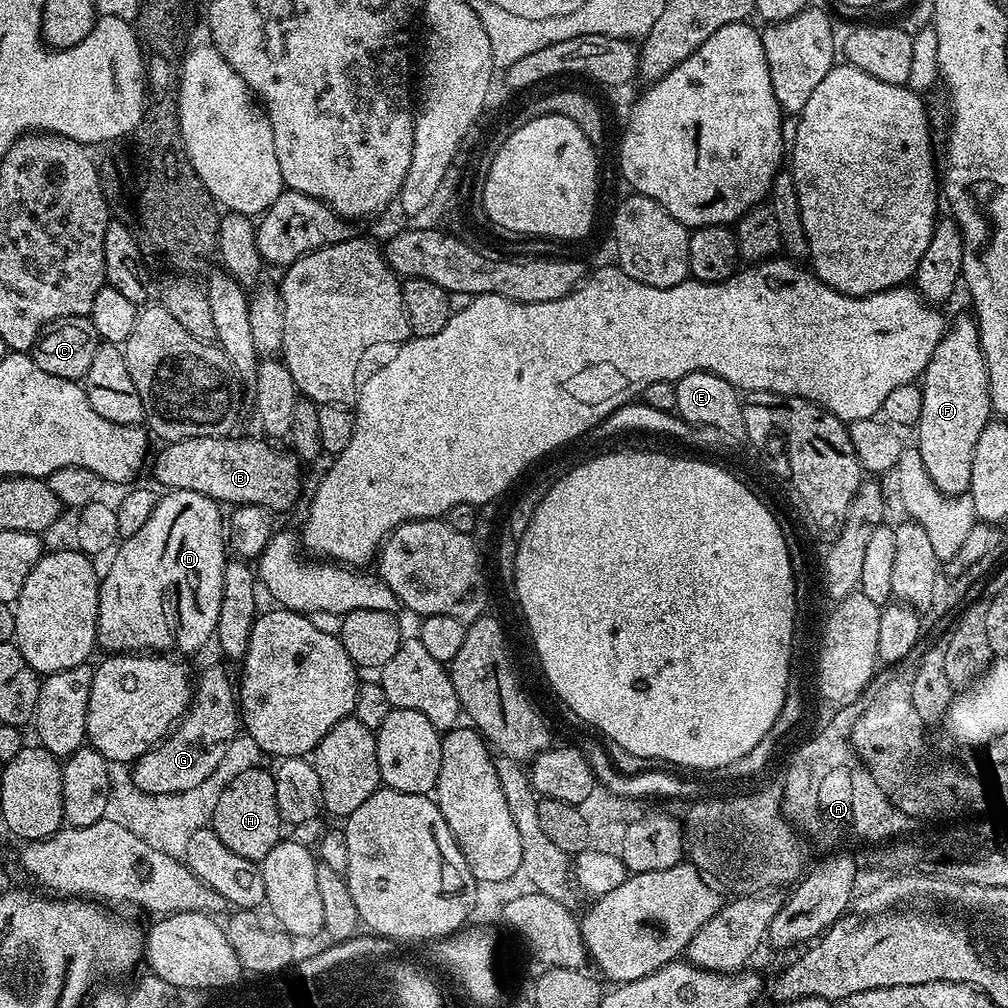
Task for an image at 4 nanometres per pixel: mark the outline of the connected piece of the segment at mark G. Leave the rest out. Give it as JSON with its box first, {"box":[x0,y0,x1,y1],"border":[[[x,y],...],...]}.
{"box":[131,664,241,795],"border":[[[212,664],[201,670],[197,680],[195,677],[188,711],[180,717],[172,731],[131,765],[134,785],[152,795],[178,794],[179,791],[191,790],[218,770],[218,762],[225,756],[230,742],[241,732],[238,692],[233,677],[231,680],[226,669]]]}

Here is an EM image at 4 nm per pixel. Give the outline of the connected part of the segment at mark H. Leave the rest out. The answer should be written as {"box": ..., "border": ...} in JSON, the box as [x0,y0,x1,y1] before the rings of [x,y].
{"box":[211,767,282,861],"border":[[[267,767],[243,771],[222,794],[219,795],[218,806],[214,809],[211,829],[218,834],[222,846],[226,850],[234,850],[234,854],[242,854],[247,860],[262,861],[270,850],[282,839],[282,823],[278,814],[275,797],[275,778]]]}

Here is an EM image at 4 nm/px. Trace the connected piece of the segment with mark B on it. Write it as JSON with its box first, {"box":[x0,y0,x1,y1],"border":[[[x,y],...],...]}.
{"box":[151,435,301,514],"border":[[[235,435],[203,436],[202,438],[186,438],[174,440],[163,445],[164,449],[151,461],[152,472],[164,490],[194,490],[198,494],[208,496],[221,506],[237,504],[253,504],[262,506],[273,514],[284,512],[300,496],[301,461],[291,451],[283,452],[280,446],[273,446],[267,439],[251,440],[244,436],[235,440]]]}

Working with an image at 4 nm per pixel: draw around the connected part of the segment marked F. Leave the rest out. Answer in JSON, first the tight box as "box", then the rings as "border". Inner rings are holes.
{"box":[914,315,994,496],"border":[[[971,315],[960,316],[945,327],[944,336],[938,346],[934,346],[934,354],[928,359],[919,386],[922,390],[922,418],[914,432],[914,447],[920,452],[921,464],[934,486],[946,496],[963,496],[970,486],[978,434],[982,434],[994,416],[980,331]]]}

